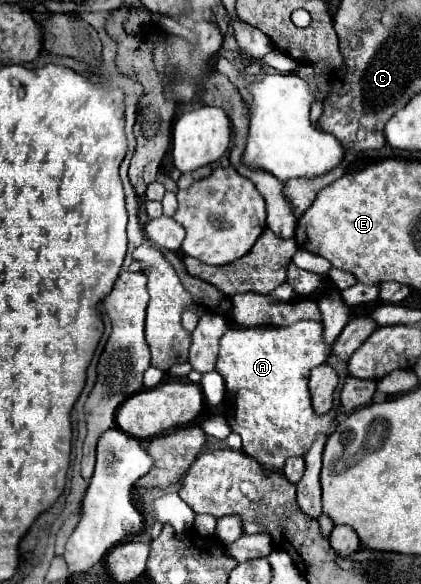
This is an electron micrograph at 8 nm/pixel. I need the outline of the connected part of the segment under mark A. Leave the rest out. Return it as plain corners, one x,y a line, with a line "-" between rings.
295,322
291,326
271,328
229,328
219,340
217,372
225,380
225,412
233,432
243,438
243,452
253,456
267,470
281,470
287,456
303,456
319,432
331,434
335,428
335,412
317,416
311,406
307,376
327,360
321,322

